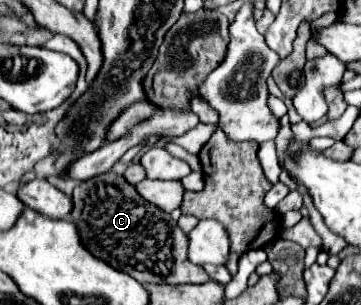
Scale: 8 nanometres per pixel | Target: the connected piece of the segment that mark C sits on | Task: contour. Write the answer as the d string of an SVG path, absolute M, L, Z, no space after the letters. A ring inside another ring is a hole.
M105 172L79 182L71 194L73 212L71 222L77 226L81 244L99 260L107 262L115 270L123 270L137 282L151 284L203 284L209 274L189 262L187 258L187 234L177 226L177 222L143 200L121 174Z

